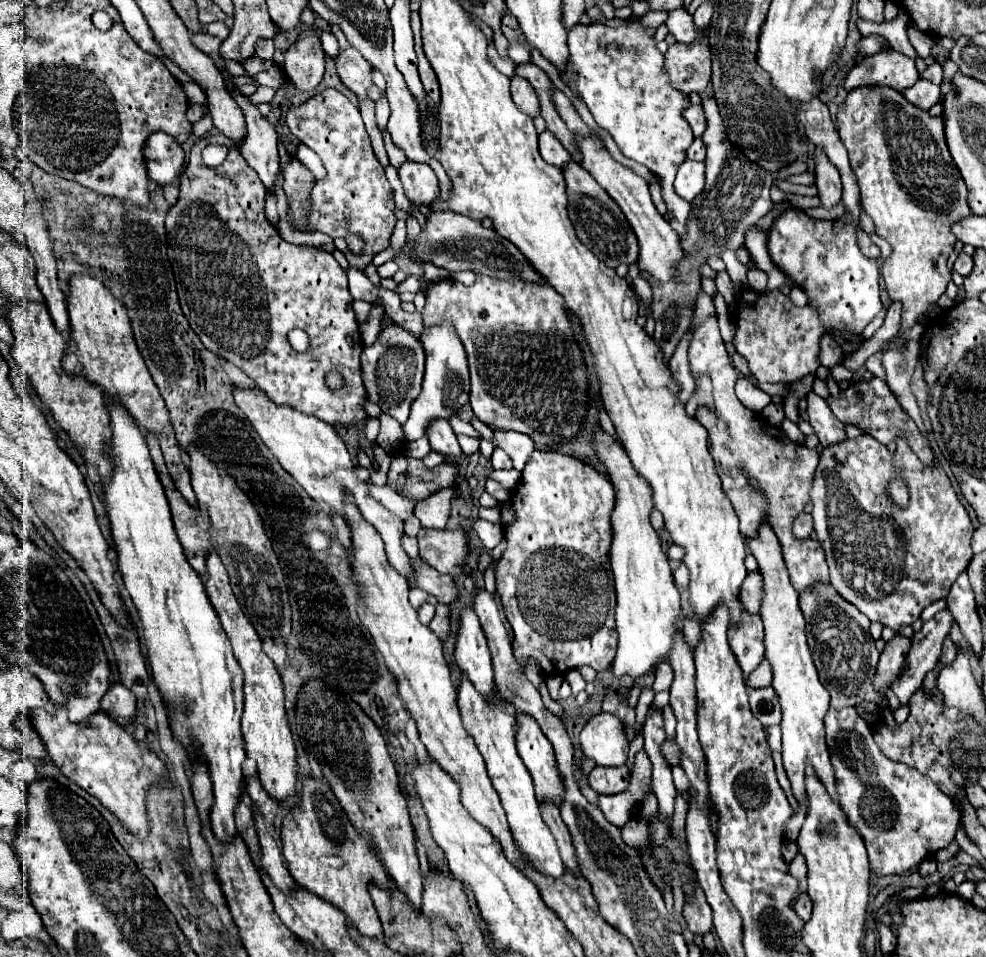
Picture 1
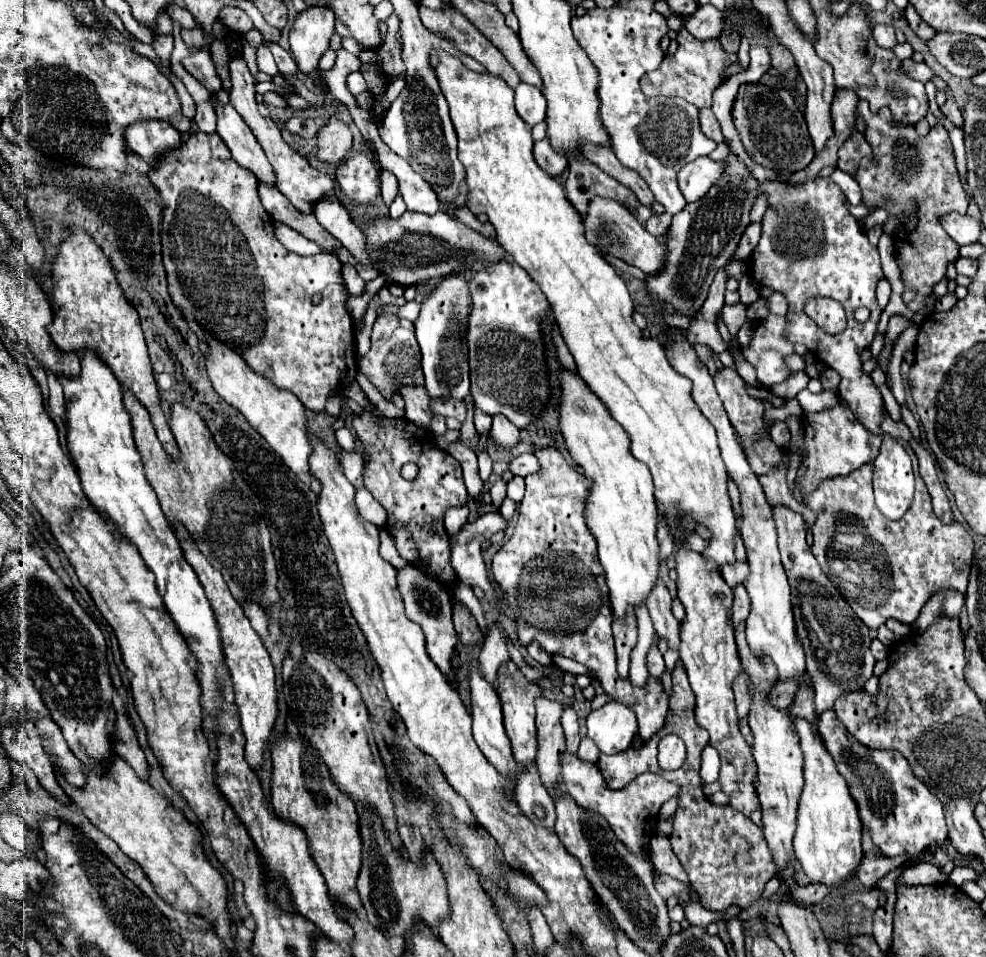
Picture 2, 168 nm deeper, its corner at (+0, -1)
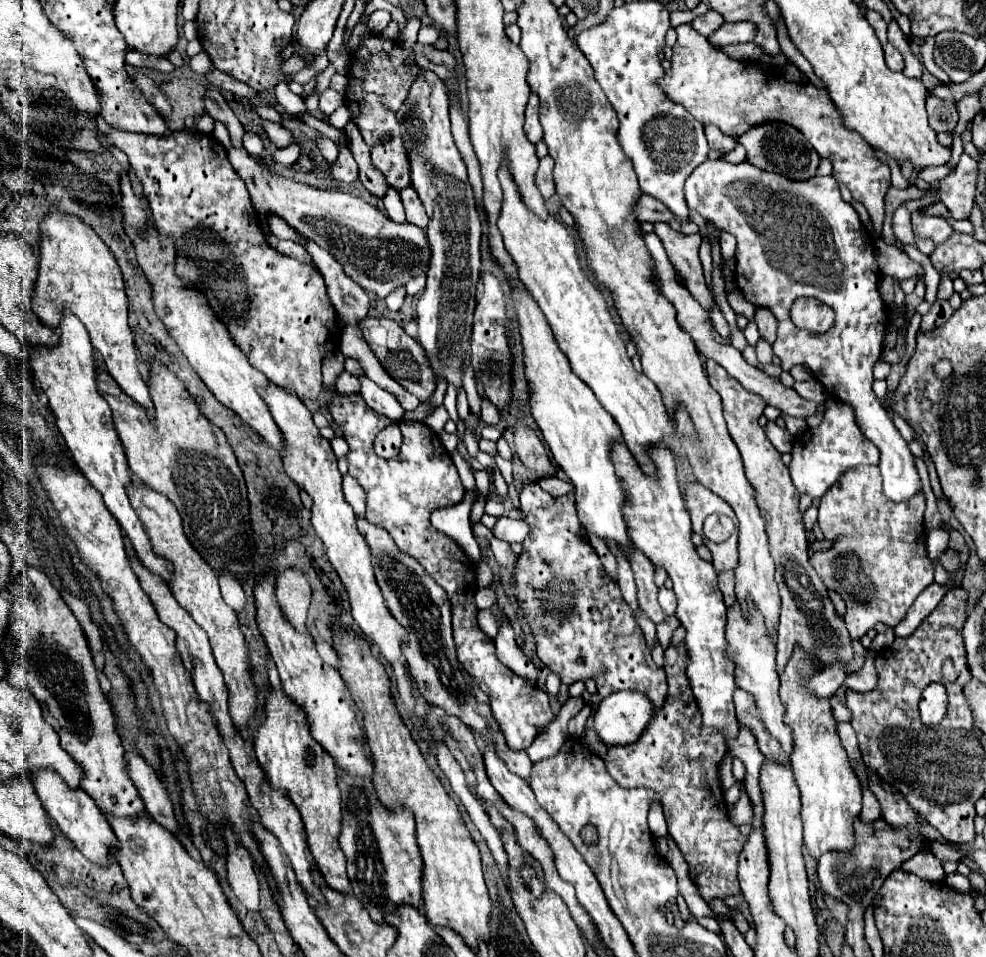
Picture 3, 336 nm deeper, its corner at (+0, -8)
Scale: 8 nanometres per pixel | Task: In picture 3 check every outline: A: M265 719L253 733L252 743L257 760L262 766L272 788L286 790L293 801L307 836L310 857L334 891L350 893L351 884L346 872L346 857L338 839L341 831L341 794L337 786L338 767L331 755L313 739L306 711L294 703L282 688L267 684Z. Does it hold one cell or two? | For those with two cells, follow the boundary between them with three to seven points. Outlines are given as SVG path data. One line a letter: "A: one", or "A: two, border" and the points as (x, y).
A: one

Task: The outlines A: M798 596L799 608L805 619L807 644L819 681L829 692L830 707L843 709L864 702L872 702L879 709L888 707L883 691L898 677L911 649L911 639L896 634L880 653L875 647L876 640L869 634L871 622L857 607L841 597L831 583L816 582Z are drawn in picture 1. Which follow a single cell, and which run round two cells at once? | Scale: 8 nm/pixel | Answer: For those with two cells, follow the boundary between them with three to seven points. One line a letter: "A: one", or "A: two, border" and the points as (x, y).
A: two, border (880, 653), (873, 676), (873, 685), (882, 692)

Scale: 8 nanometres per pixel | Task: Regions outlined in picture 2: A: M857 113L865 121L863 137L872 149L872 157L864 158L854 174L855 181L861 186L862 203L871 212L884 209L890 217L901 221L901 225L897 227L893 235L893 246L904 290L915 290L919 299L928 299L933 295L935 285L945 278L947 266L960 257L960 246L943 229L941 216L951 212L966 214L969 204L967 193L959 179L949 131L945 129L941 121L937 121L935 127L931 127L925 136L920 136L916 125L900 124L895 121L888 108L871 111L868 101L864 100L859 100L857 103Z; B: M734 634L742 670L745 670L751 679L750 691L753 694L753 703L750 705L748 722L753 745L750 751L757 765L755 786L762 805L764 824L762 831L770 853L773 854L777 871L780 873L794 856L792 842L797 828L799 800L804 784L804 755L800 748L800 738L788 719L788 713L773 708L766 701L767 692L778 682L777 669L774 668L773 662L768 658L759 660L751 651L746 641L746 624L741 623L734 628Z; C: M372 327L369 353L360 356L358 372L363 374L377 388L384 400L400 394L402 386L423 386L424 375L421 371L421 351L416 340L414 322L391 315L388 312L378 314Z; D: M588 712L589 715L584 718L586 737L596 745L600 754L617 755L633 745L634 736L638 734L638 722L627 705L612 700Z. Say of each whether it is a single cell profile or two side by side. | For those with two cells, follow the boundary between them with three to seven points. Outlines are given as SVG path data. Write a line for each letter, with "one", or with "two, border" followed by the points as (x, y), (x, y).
A: one
B: one
C: one
D: one

